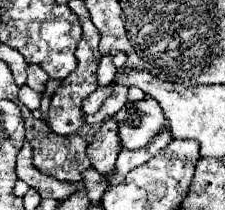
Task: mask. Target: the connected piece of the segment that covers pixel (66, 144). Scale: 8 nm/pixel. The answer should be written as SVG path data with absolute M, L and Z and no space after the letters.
M20 106L22 110L22 118L24 118L24 128L26 128L26 140L32 144L34 148L34 166L38 166L38 170L42 170L48 176L54 176L58 180L66 180L66 182L80 182L82 180L82 172L90 168L90 160L86 156L86 140L78 134L68 134L68 136L58 136L56 132L52 132L48 128L46 122L34 118L30 114L30 110L24 110L24 106Z

